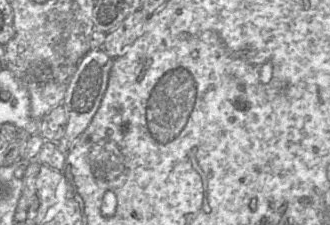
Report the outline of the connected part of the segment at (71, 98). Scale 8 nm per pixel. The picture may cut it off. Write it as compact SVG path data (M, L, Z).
M91 49L78 63L62 102L67 115L67 126L64 136L57 143L64 154L72 148L77 137L89 126L98 111L108 86L112 64L113 59L100 49Z

